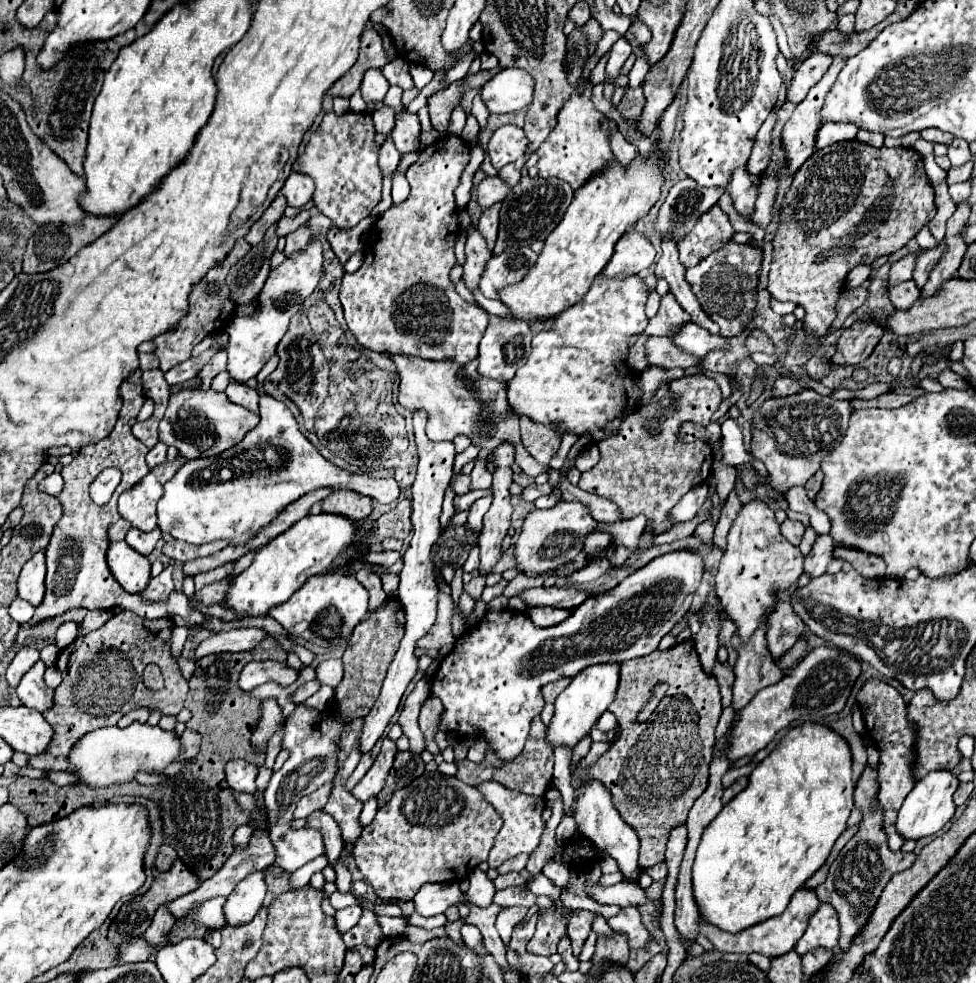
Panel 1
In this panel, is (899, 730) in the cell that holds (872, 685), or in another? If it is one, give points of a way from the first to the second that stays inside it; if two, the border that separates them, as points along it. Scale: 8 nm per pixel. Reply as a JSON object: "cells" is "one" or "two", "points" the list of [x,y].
{"cells":"one","points":[[879,711]]}

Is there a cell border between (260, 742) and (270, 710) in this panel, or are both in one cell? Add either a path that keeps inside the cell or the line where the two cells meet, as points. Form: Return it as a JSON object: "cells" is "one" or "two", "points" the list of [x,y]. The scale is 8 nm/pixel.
{"cells":"one","points":[[265,726]]}

